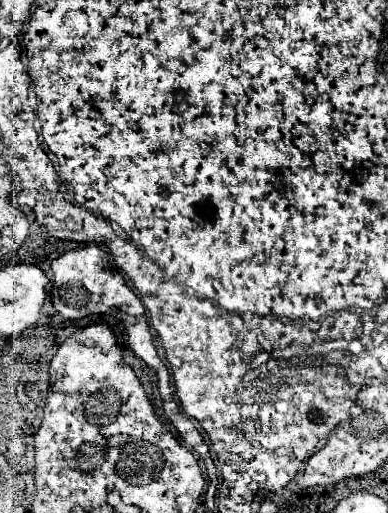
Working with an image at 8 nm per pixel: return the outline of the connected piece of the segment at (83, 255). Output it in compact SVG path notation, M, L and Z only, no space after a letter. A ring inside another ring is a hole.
M90 243L86 247L72 249L72 251L60 255L58 259L52 261L50 267L52 267L52 273L54 273L54 283L52 283L52 291L50 291L52 305L54 305L54 309L64 319L82 319L82 317L98 313L98 315L114 315L116 319L120 319L124 323L126 333L128 333L128 347L130 347L130 351L134 351L134 355L140 357L158 375L158 389L160 389L160 397L164 401L166 417L178 429L180 437L197 452L195 457L198 459L198 465L203 461L202 464L205 465L210 483L218 483L218 479L216 479L218 471L216 471L216 465L214 465L214 461L210 457L210 449L204 443L202 433L198 431L196 423L192 419L188 419L180 411L178 403L174 401L174 393L170 389L170 377L168 377L166 365L160 361L160 357L158 357L158 353L154 349L154 343L152 343L152 335L148 331L148 321L146 321L144 305L136 297L136 293L126 285L126 281L120 275L120 271L114 267L112 255L106 249Z

